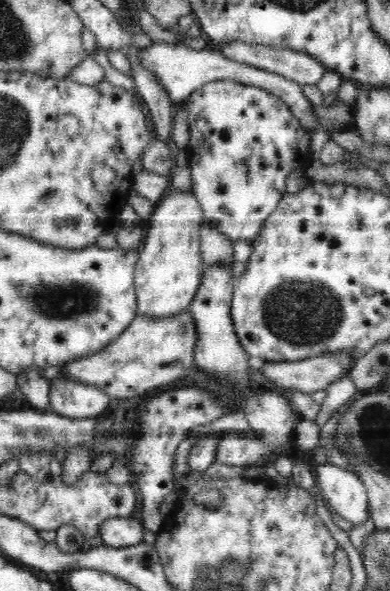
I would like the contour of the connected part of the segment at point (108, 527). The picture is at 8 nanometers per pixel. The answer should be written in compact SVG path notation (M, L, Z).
M113 518L107 520L99 530L102 543L111 547L133 546L143 541L147 529L144 522L136 518Z

